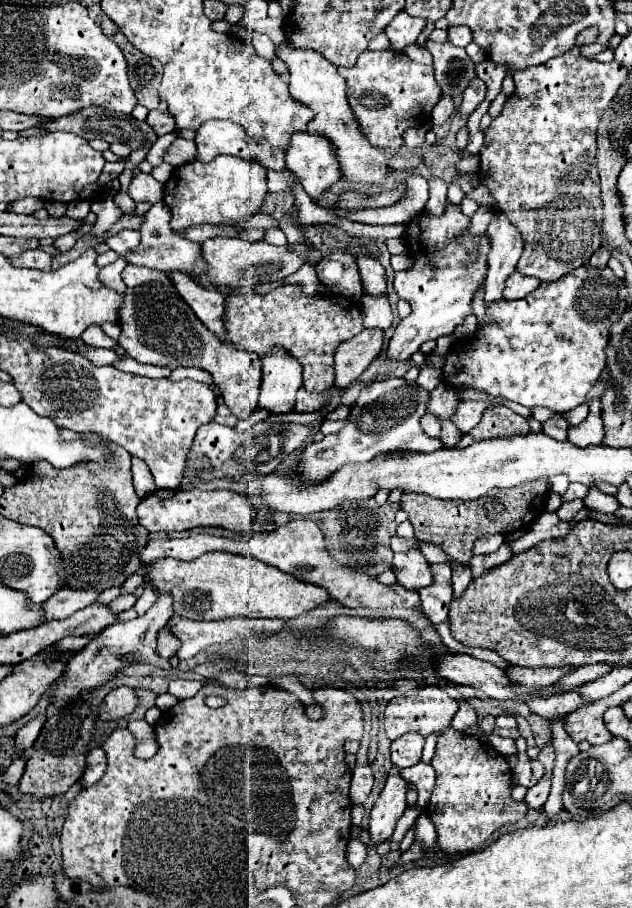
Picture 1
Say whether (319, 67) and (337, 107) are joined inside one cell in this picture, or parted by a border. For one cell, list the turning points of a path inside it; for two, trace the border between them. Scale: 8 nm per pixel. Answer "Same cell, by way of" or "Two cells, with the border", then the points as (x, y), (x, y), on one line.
Same cell, by way of (326, 88)

